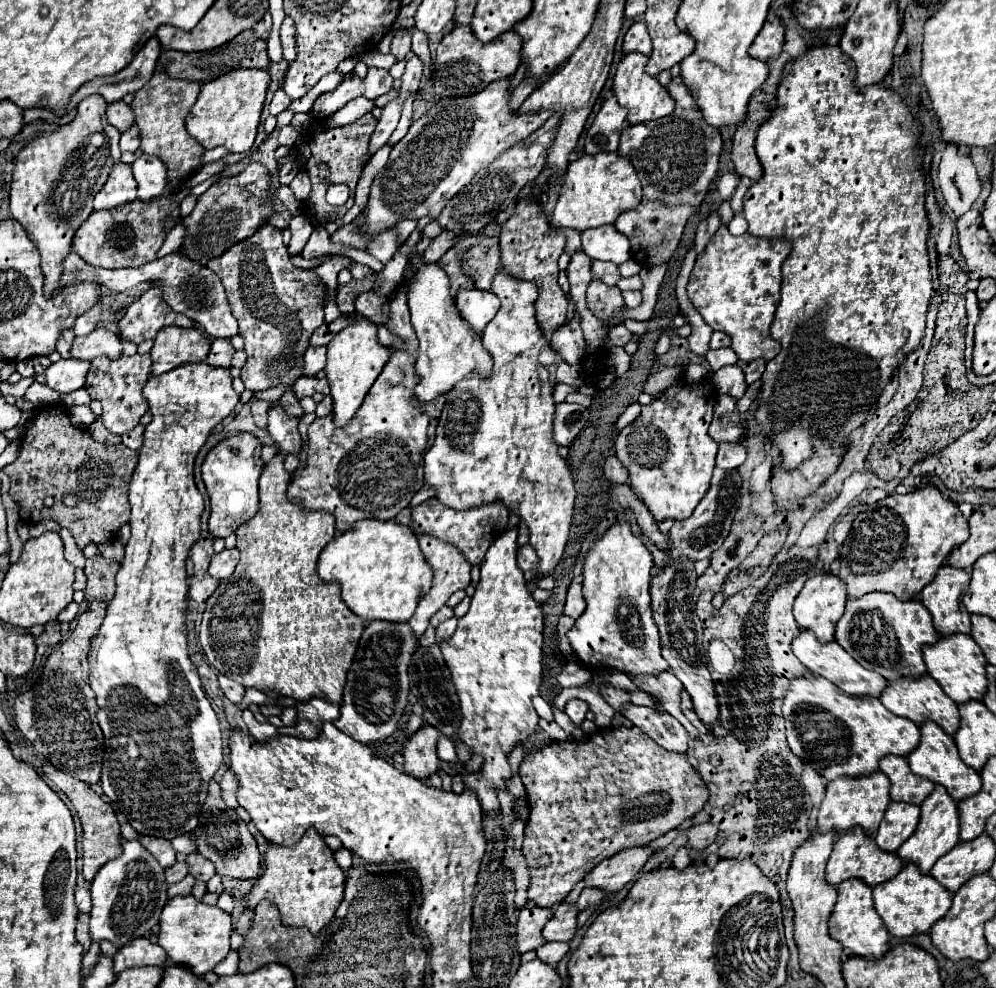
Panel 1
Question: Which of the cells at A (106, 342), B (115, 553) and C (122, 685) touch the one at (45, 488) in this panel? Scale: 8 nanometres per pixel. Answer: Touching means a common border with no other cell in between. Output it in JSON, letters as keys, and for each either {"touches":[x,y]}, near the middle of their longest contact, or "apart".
{"A":"apart","B":{"touches":[106,542]},"C":{"touches":[128,487]}}

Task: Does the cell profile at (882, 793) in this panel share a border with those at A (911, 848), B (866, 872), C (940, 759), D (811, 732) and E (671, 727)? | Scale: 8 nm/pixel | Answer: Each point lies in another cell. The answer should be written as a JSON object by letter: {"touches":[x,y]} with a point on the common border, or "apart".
{"A":"apart","B":{"touches":[860,827]},"C":"apart","D":{"touches":[854,776]},"E":"apart"}

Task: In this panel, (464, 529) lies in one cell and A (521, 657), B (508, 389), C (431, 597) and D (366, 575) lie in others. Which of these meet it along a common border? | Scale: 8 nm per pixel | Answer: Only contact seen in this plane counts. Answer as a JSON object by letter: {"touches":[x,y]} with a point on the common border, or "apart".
{"A":{"touches":[489,547]},"B":{"touches":[470,508]},"C":{"touches":[451,544]},"D":{"touches":[413,532]}}

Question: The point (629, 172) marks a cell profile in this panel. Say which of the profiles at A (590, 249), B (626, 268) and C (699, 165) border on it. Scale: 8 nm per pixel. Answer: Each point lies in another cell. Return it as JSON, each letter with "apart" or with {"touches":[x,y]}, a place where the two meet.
{"A":{"touches":[597,226]},"B":"apart","C":{"touches":[639,180]}}

